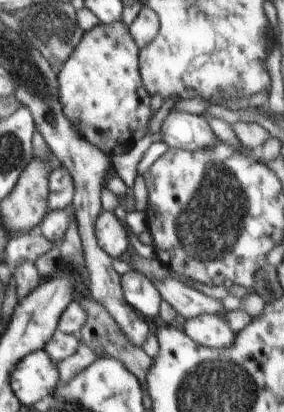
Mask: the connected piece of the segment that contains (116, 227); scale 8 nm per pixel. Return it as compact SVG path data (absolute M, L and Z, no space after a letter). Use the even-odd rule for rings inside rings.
M102 210L96 218L95 234L98 245L110 254L111 258L119 259L127 250L128 234L125 225L116 218L114 211Z

